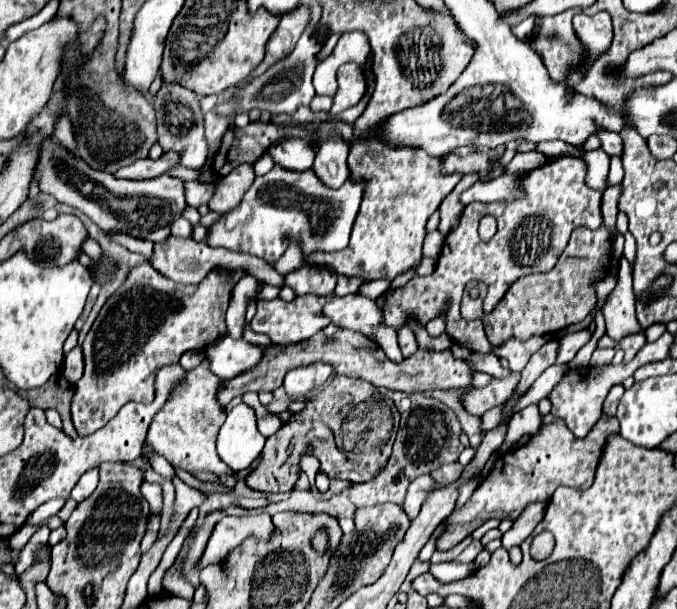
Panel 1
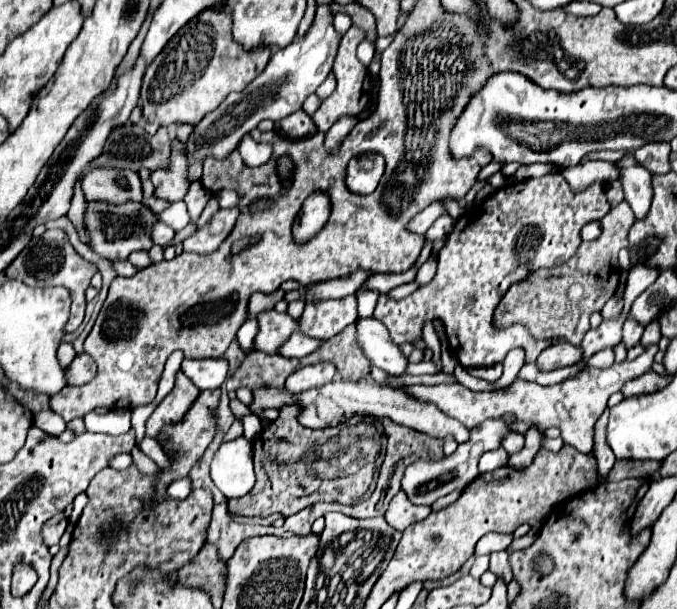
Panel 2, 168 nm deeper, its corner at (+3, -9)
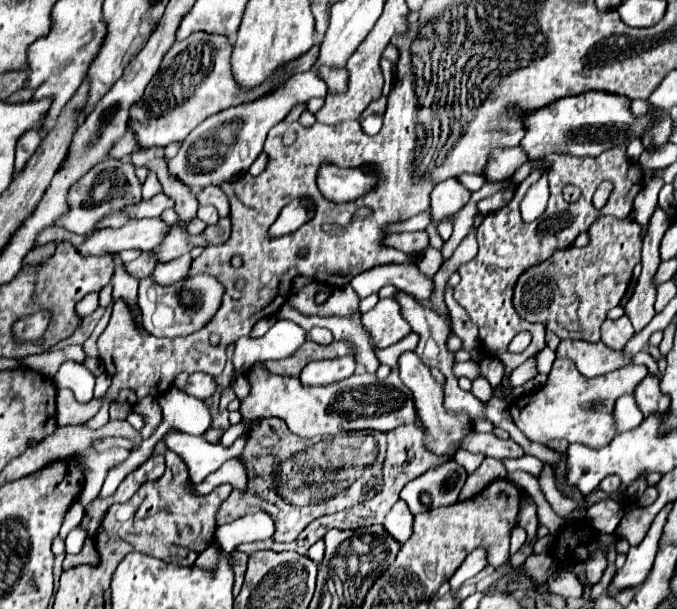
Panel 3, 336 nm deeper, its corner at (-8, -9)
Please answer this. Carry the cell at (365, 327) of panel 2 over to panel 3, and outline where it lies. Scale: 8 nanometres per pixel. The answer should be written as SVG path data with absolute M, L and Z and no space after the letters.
M404 353L404 357L400 357L400 379L402 383L414 393L414 407L416 407L416 415L418 415L418 423L420 427L426 431L424 433L424 445L430 453L438 455L438 457L448 457L448 459L454 459L456 451L462 449L462 441L464 437L470 433L470 427L472 427L472 421L468 417L466 411L460 411L460 413L454 413L454 411L448 411L444 409L444 391L442 391L442 385L434 381L434 377L430 375L428 367L412 353Z

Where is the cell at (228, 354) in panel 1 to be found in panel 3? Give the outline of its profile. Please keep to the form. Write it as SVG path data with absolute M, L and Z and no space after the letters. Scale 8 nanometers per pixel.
M192 373L184 387L184 393L194 395L198 399L208 399L212 391L214 391L214 379L208 377L206 373Z

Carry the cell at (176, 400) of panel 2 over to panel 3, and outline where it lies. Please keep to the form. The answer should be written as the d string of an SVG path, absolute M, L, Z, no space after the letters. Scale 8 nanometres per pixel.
M144 397L144 399L140 399L134 405L134 411L142 413L144 427L142 427L140 435L142 435L142 439L148 439L158 429L158 425L162 423L162 411L160 411L160 405L158 405L156 397Z

